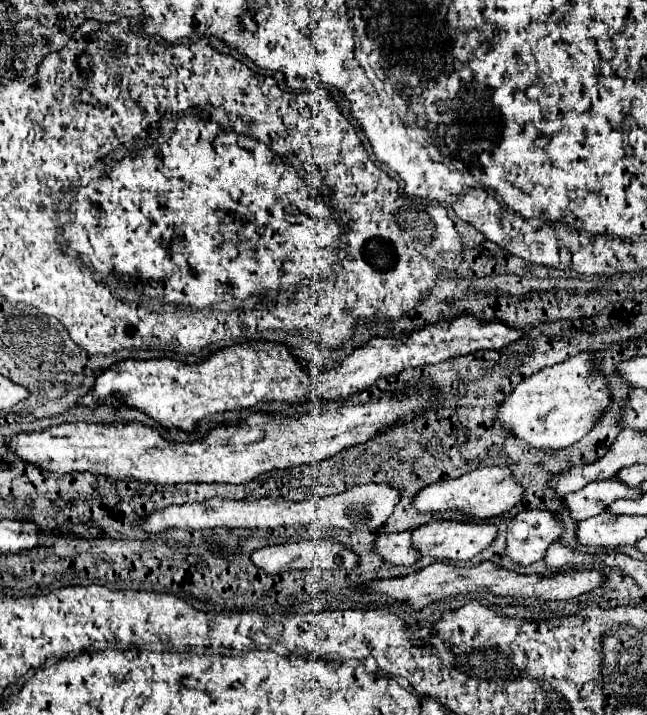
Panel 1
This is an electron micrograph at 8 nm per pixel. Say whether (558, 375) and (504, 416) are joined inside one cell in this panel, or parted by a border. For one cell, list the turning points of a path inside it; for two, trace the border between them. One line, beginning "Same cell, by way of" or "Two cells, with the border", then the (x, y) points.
Same cell, by way of (536, 407)

